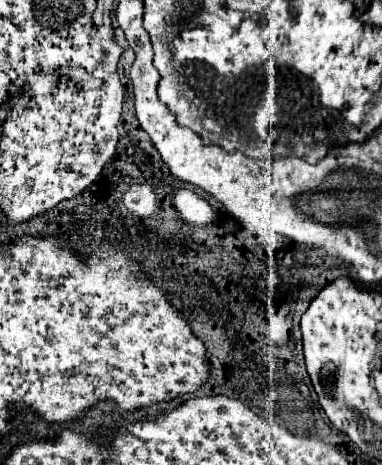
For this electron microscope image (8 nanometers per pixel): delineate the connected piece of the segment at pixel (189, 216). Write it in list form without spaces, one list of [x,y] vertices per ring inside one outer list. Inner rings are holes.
[[[186,187],[178,189],[172,195],[172,207],[184,223],[210,225],[214,221],[212,205],[192,189],[186,189]]]

